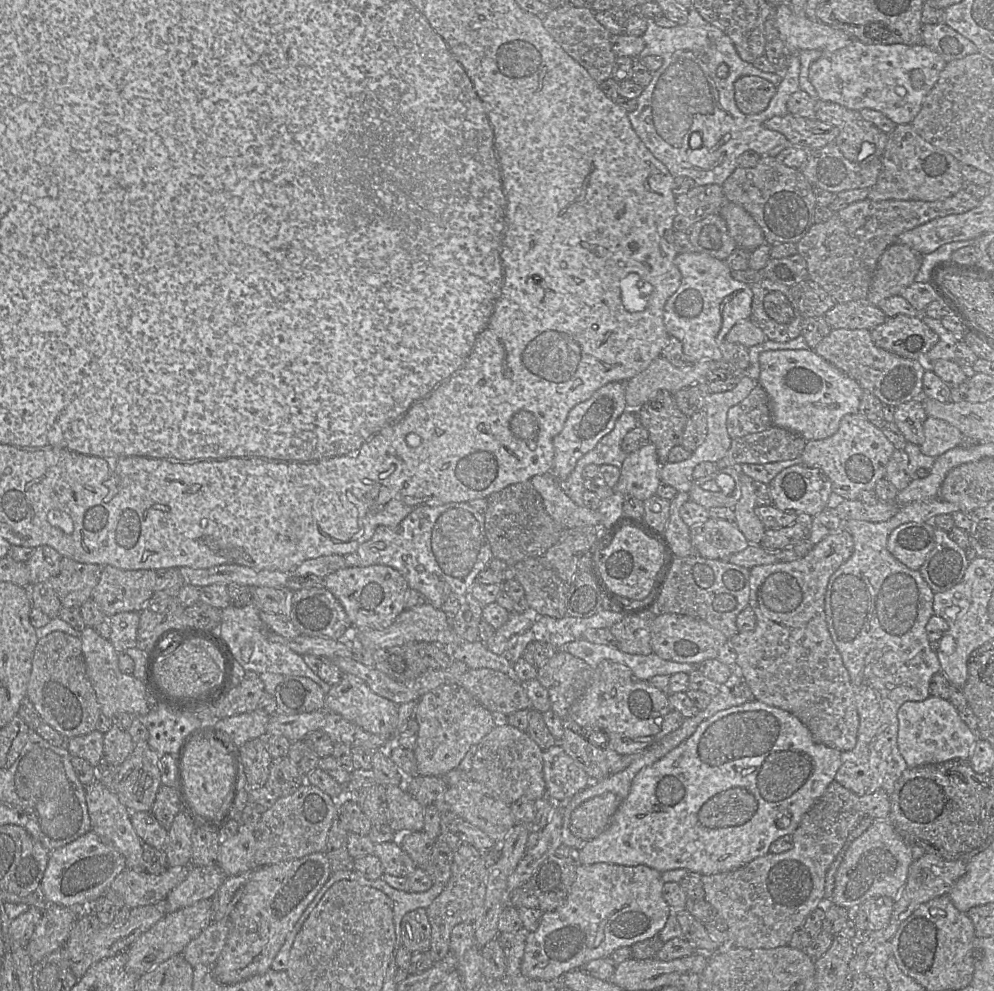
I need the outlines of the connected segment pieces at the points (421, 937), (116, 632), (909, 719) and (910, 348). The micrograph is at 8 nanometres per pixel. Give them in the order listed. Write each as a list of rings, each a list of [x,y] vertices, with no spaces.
[[[417,908],[403,916],[401,935],[402,945],[411,953],[430,950],[431,925],[426,909]]]
[[[120,612],[107,617],[111,627],[110,642],[118,653],[137,647],[139,612]]]
[[[931,695],[923,701],[907,701],[899,708],[897,716],[898,748],[908,768],[952,759],[969,760],[972,756],[977,734],[960,718],[959,711],[949,700]]]
[[[896,315],[871,331],[874,344],[903,358],[923,361],[939,336],[919,317]]]

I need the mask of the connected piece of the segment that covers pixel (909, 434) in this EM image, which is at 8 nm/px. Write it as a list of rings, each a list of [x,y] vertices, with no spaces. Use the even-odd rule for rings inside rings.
[[[920,399],[896,407],[894,423],[907,442],[920,446],[924,442],[924,422],[928,418]]]

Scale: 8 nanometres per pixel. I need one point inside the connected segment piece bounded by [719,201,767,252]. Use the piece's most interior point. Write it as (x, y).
(747, 234)

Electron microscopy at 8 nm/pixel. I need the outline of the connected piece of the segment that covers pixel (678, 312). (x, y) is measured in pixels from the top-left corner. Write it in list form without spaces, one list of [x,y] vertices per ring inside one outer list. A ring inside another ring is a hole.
[[[678,254],[675,264],[682,274],[682,282],[664,308],[667,332],[681,341],[683,351],[692,363],[720,361],[723,358],[722,344],[730,329],[740,320],[750,320],[752,289],[732,277],[732,271],[724,260],[708,254]]]

